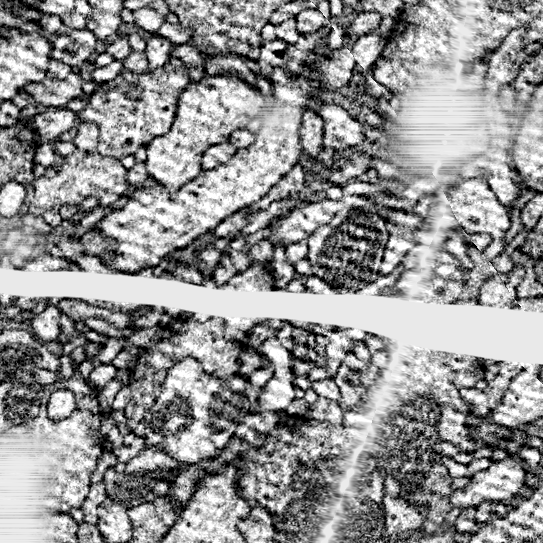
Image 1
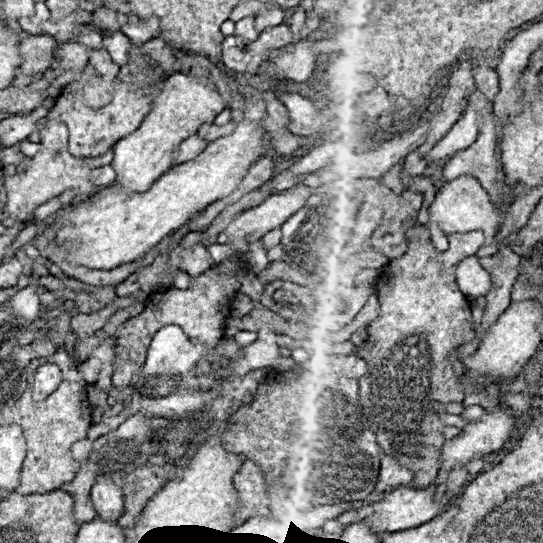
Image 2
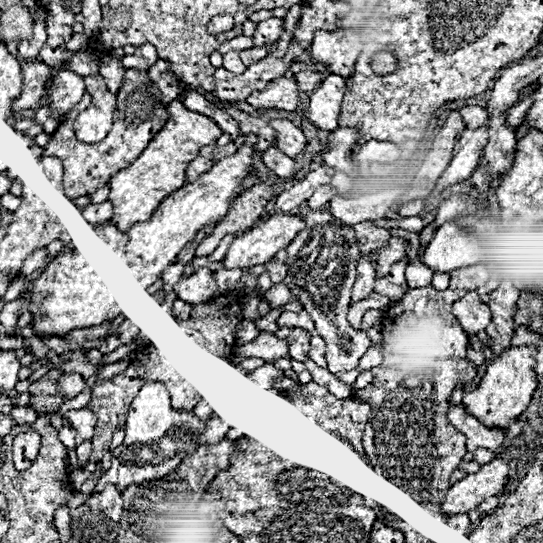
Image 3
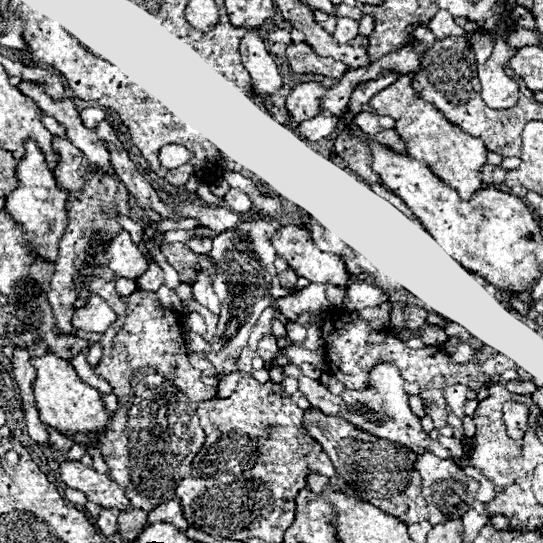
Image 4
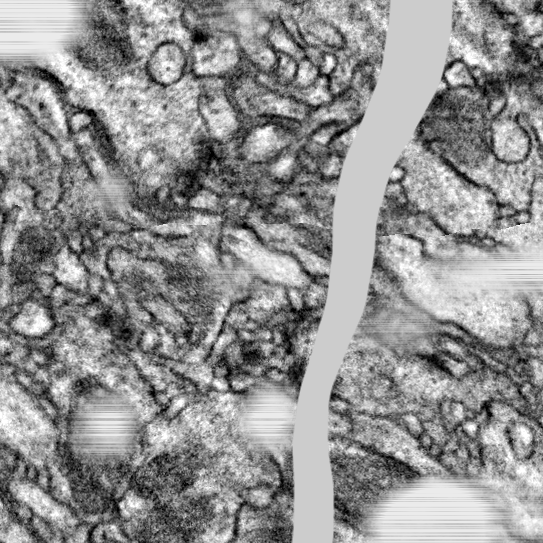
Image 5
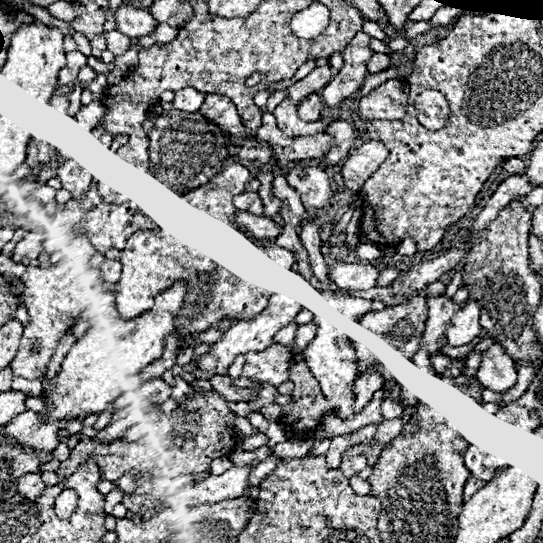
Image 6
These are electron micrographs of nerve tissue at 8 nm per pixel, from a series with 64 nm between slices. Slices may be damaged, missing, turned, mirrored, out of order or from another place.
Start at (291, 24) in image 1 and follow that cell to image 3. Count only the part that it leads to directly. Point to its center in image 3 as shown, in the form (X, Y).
(232, 63)

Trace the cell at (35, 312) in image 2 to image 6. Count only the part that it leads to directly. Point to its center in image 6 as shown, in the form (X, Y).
(42, 437)

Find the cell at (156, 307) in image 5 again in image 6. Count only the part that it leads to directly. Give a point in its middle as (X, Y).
(365, 387)

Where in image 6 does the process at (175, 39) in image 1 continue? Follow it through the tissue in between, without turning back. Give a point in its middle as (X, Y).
(188, 101)

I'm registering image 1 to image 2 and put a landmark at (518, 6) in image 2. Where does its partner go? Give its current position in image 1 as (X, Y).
(538, 22)

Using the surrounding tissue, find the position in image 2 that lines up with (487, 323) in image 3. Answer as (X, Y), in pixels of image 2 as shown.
(486, 287)

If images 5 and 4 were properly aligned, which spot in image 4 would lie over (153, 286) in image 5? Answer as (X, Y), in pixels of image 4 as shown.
(208, 280)

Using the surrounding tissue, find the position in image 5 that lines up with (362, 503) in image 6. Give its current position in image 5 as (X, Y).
(160, 431)

